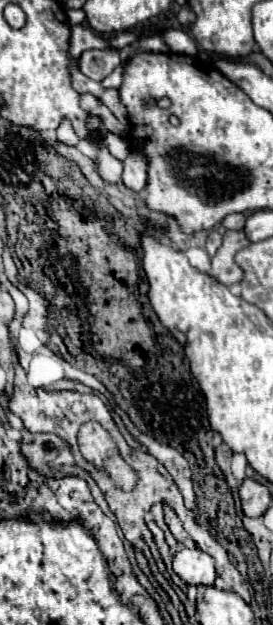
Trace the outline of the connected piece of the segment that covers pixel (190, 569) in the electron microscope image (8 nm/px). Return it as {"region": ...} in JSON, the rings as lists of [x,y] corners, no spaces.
{"region":[[[182,547],[174,553],[172,567],[174,573],[188,585],[212,585],[216,577],[214,559],[200,549]]]}

